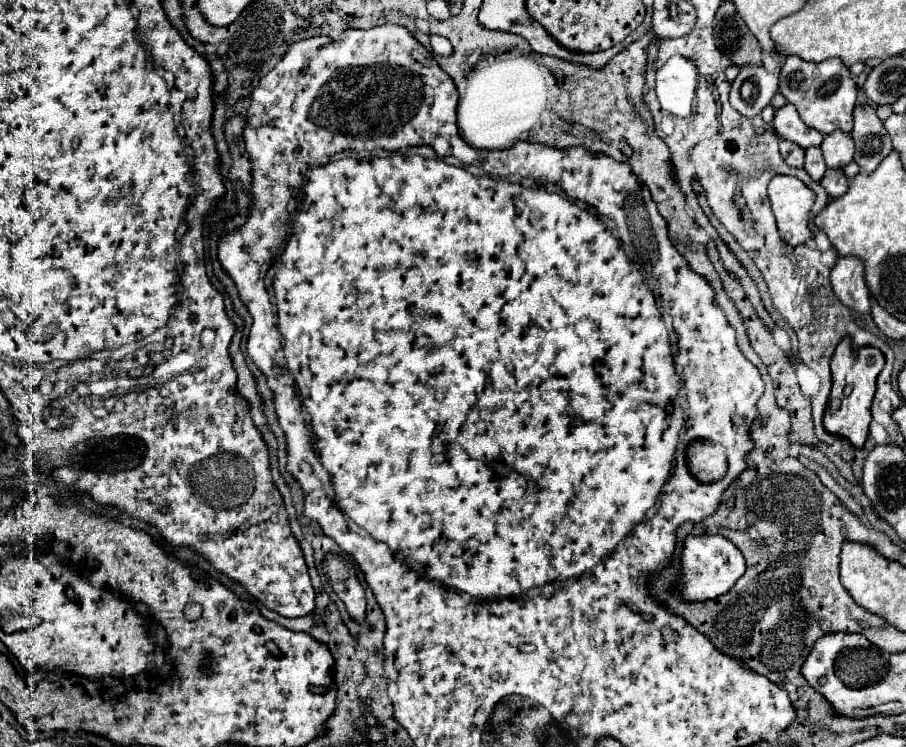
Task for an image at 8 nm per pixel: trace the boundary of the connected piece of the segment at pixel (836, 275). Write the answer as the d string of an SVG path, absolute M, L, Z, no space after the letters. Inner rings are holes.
M839 256L835 266L831 268L831 286L833 286L833 292L835 296L845 304L849 306L851 310L855 312L869 312L869 288L867 288L867 282L865 282L865 266L859 258L855 256Z

